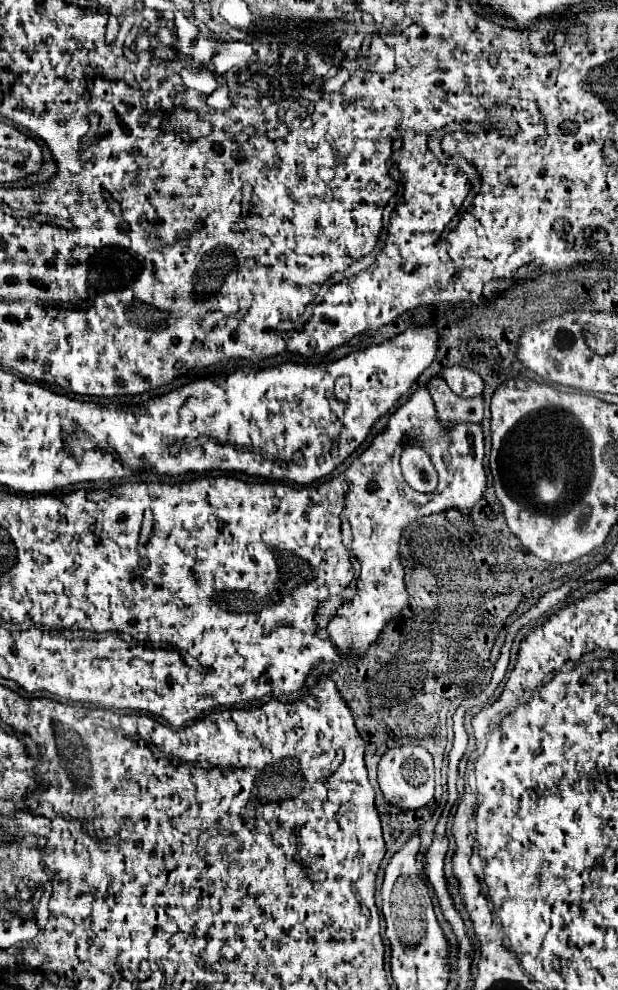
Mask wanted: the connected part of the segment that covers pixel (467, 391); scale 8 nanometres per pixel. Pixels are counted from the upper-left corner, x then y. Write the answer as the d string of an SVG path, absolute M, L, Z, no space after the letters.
M449 366L439 372L443 376L443 380L447 382L447 386L463 398L481 396L483 392L483 379L474 373L463 366Z

